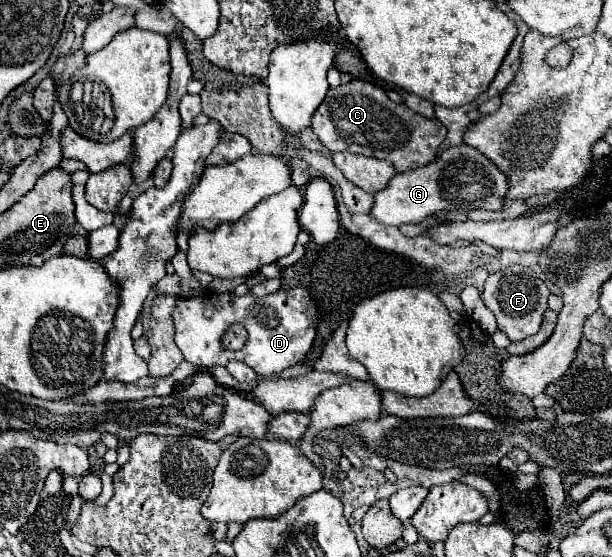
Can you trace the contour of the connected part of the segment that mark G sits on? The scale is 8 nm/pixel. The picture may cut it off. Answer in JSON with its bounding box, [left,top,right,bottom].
[370,144,506,226]

